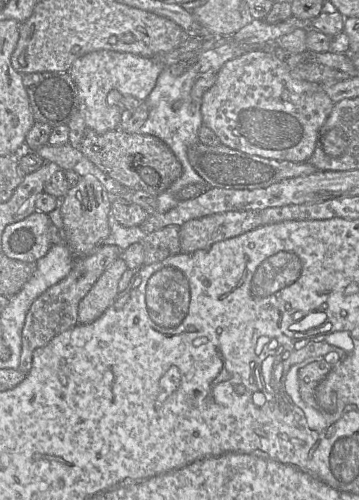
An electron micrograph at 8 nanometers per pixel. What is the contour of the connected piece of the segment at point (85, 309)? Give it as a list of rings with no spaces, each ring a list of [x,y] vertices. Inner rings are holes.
[[[120,256],[104,271],[79,303],[80,324],[94,322],[113,304],[119,294],[119,281],[127,269],[125,261]]]

